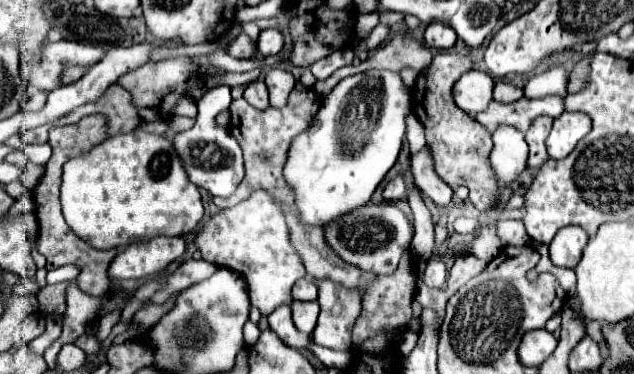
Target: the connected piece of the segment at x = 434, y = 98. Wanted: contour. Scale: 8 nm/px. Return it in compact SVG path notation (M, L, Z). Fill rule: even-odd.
M436 52L430 66L418 74L414 86L416 94L412 96L412 110L426 130L426 146L430 148L436 174L450 188L466 186L470 190L468 200L472 202L472 206L484 212L496 206L496 202L500 200L500 186L496 182L498 178L488 158L492 150L492 138L490 132L476 118L460 110L452 98L454 82L468 70L472 70L470 56L462 56L454 52Z

